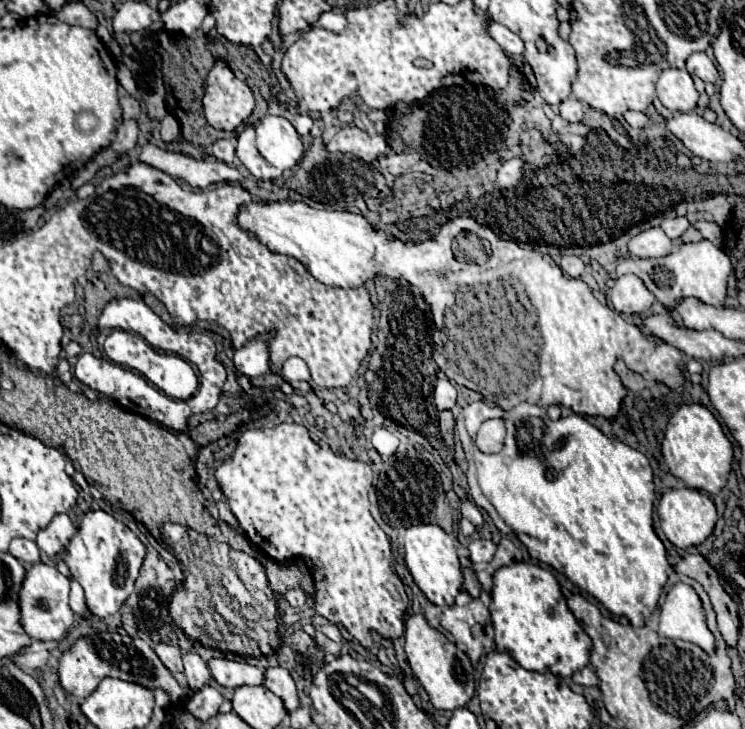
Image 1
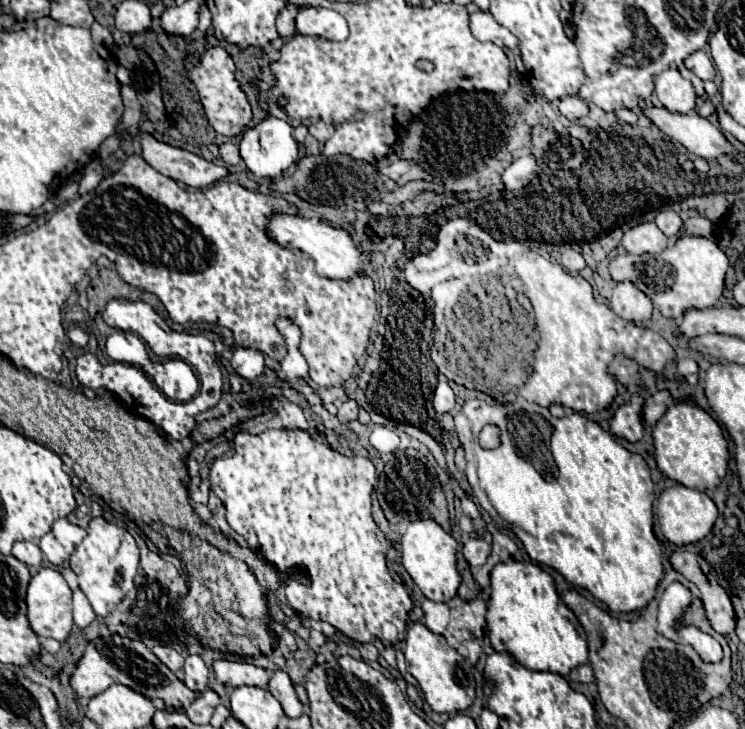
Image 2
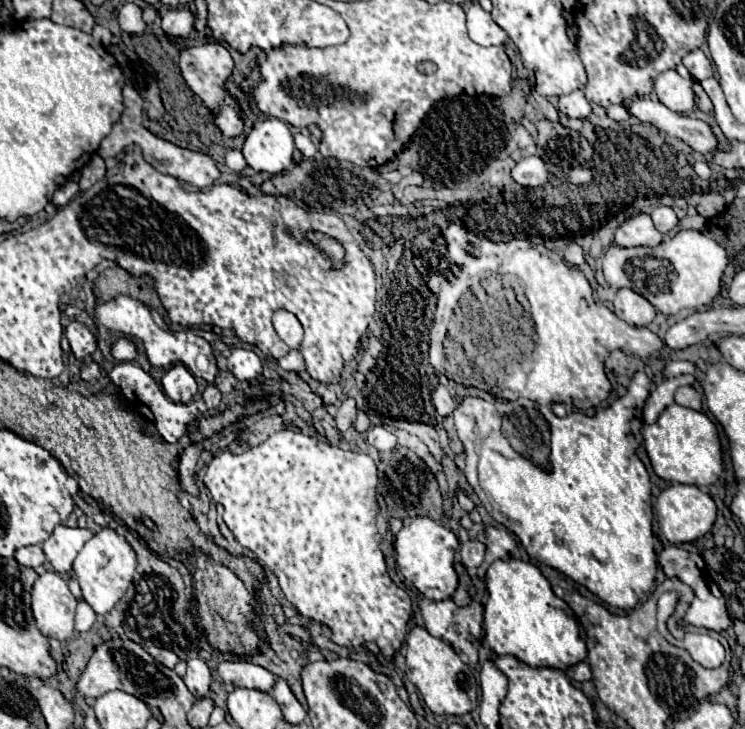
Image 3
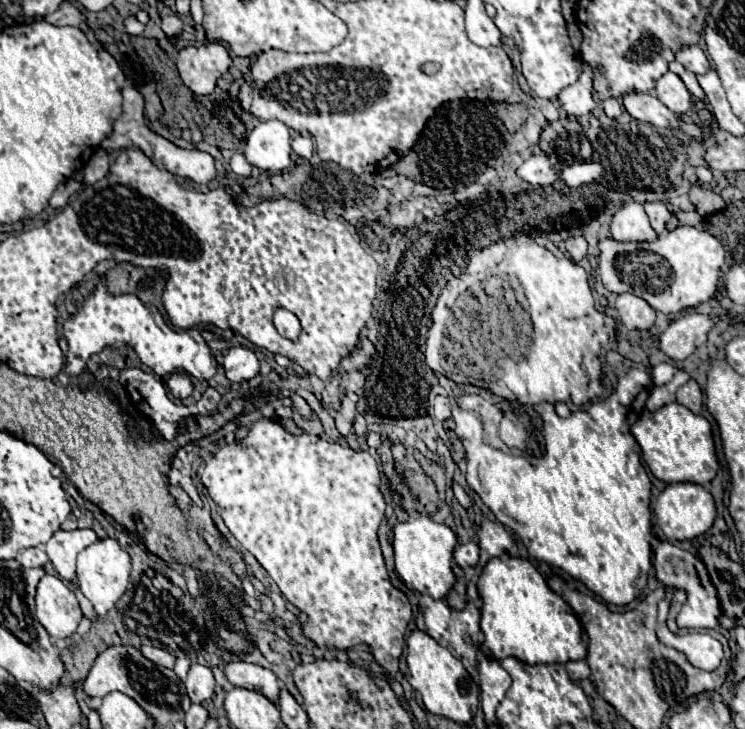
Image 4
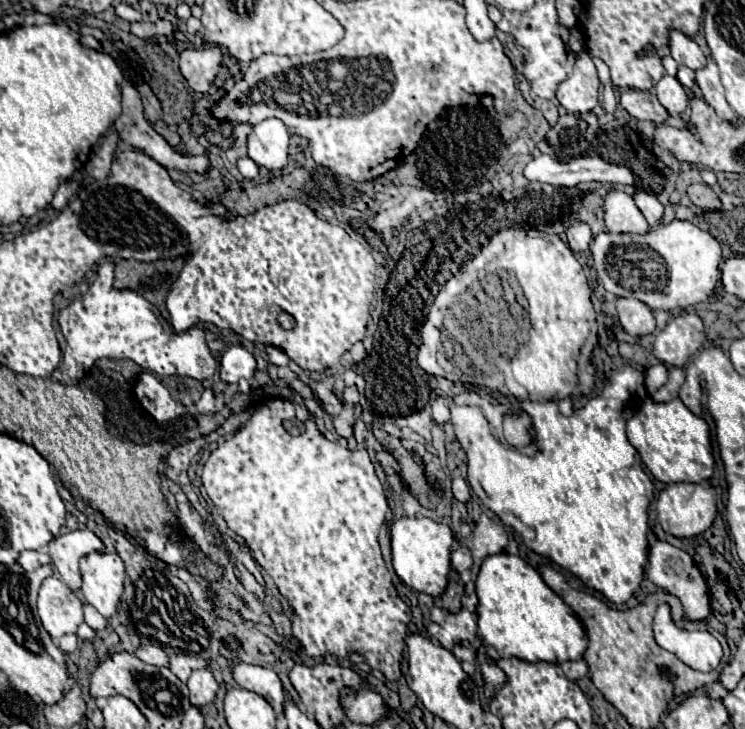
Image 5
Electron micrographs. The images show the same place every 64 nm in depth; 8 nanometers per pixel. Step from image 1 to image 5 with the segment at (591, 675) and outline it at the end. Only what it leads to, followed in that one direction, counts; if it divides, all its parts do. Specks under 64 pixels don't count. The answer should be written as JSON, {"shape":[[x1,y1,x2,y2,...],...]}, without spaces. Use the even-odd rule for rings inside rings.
{"shape":[[576,660,576,662,562,662,560,664,564,674,568,676,568,680,578,680,578,678,584,678,588,674,588,664,584,660]]}

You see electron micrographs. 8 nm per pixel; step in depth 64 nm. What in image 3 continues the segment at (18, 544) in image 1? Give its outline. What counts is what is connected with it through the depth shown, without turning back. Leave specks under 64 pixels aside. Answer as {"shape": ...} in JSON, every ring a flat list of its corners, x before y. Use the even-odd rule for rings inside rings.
{"shape":[[24,546,24,548,18,548,14,552,16,560,22,564,22,566,30,566,30,568,38,568,44,564,46,556,42,552,40,546]]}

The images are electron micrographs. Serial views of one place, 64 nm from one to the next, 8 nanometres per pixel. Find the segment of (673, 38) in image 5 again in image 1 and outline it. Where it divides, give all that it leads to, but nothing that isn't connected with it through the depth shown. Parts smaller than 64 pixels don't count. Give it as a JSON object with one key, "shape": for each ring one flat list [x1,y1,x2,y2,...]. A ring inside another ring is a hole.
{"shape":[[694,52,688,60,686,60,686,68,692,76,702,78,704,82,718,82,718,70,714,66,714,62,706,56,706,52]]}

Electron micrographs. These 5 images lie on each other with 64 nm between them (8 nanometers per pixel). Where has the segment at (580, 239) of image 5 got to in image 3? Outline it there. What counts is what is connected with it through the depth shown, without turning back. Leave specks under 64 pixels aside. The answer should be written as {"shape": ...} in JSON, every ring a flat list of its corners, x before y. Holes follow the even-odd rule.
{"shape":[[568,244,568,246,564,248,564,260,566,260,570,266,574,266,574,268,582,266,582,264,584,264,584,252,582,252,582,248,580,248,578,244]]}

